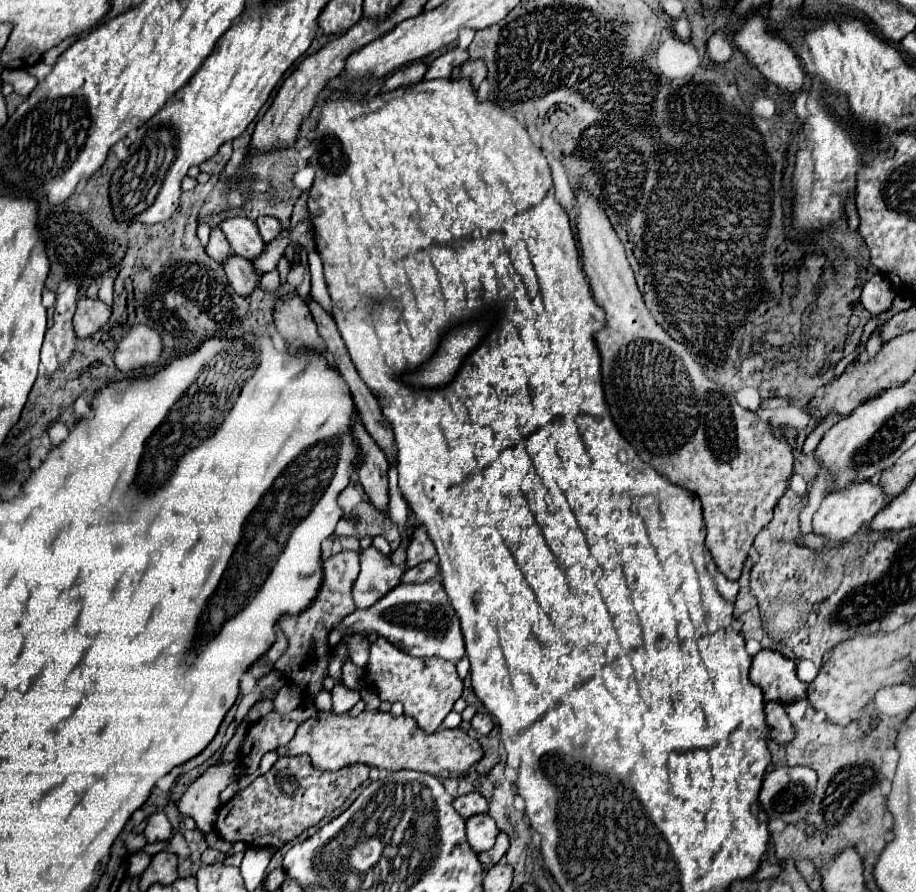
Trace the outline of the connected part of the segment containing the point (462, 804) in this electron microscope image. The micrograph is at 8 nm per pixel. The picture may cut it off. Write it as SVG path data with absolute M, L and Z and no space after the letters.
M473 791L473 793L457 797L453 801L453 807L455 807L457 813L461 813L467 819L475 813L487 813L489 811L489 801L479 791Z

